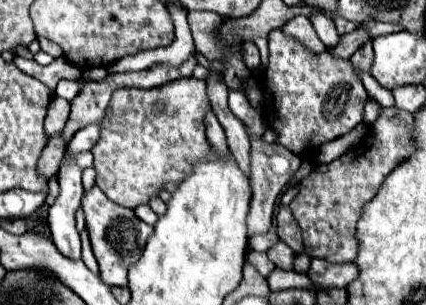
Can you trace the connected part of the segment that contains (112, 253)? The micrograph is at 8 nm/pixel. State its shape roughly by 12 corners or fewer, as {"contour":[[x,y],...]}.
{"contour":[[98,186],[82,208],[100,278],[124,288],[154,228]]}

